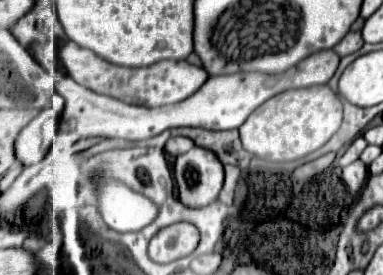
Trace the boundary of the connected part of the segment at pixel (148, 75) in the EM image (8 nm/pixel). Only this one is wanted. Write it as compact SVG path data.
M68 41L60 49L60 59L68 75L80 83L82 87L94 91L94 93L104 93L114 99L122 99L130 105L144 105L144 107L162 107L170 103L178 103L192 93L196 93L208 79L208 73L202 67L190 65L188 61L158 61L148 67L140 69L130 69L130 67L120 67L114 63L104 61L96 53L78 47L76 43Z

